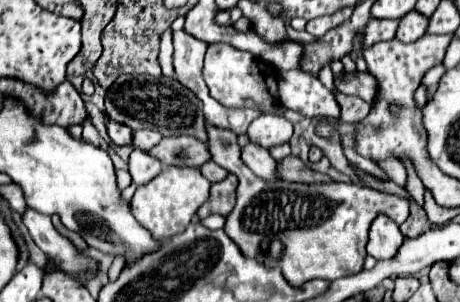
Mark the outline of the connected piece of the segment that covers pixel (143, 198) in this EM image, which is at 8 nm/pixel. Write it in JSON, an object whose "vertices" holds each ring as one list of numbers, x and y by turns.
{"vertices":[[166,166,154,180,136,188,130,200,130,212,152,234,154,240,162,242,186,230,196,210,206,202,208,190,210,182,200,174,200,170]]}

